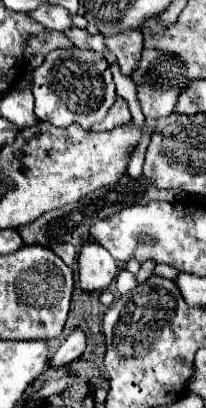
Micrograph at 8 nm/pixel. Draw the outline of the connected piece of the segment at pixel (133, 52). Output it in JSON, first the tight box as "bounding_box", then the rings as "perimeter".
{"bounding_box":[105,29,143,75],"perimeter":[[[125,29],[117,35],[105,37],[105,45],[117,57],[121,71],[127,75],[133,71],[133,65],[137,65],[137,57],[141,57],[143,35],[137,29]]]}

